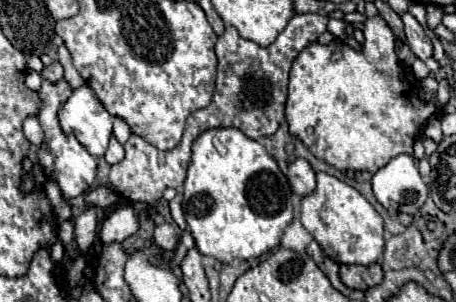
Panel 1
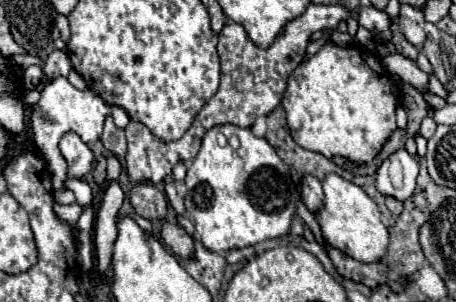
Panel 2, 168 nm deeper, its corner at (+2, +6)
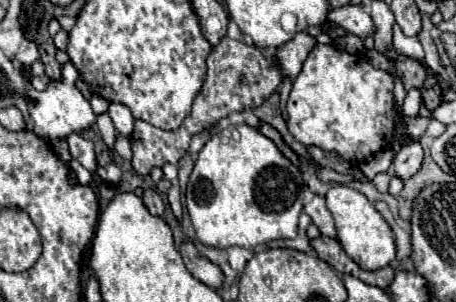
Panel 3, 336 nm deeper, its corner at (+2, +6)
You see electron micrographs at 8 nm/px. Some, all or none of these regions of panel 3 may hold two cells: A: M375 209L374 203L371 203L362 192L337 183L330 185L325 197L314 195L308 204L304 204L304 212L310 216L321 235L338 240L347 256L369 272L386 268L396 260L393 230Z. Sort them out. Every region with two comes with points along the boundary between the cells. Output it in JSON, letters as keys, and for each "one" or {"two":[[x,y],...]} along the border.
{"A":{"two":[[325,197],[325,205],[332,216],[338,239]]}}

